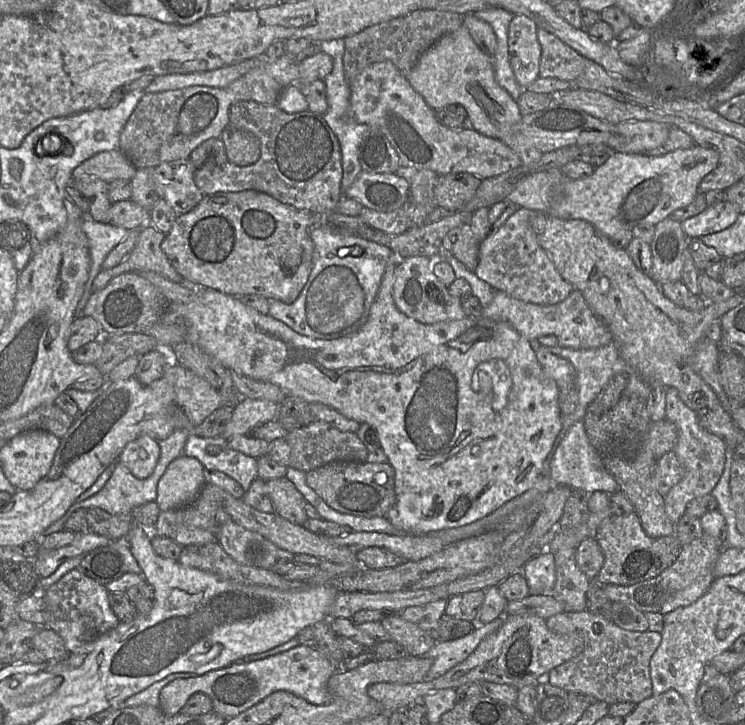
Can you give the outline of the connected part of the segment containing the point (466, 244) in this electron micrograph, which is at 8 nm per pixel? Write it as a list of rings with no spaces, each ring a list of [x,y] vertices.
[[[469,223],[451,229],[444,236],[441,246],[469,271],[475,272],[479,262],[480,242],[474,236]]]

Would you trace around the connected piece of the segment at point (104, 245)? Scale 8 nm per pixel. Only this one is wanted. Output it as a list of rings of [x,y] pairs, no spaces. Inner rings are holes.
[[[84,216],[83,230],[88,238],[89,252],[91,257],[90,271],[86,281],[86,288],[79,300],[75,314],[83,314],[83,310],[92,293],[92,284],[98,273],[101,271],[102,263],[107,255],[128,235],[128,230],[111,223],[95,221]]]

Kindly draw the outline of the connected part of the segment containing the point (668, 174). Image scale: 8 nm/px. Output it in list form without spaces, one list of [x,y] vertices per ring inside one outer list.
[[[697,144],[691,148],[677,149],[660,156],[614,151],[604,164],[594,167],[591,176],[585,179],[567,180],[561,194],[551,204],[549,214],[564,220],[585,220],[610,239],[618,232],[632,230],[640,224],[655,226],[675,210],[689,205],[697,195],[702,179],[718,164],[717,151]]]

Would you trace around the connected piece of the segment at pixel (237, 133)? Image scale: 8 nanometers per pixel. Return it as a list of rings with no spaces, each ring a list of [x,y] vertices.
[[[228,125],[221,133],[228,161],[237,166],[249,166],[260,157],[259,140],[251,133]]]

